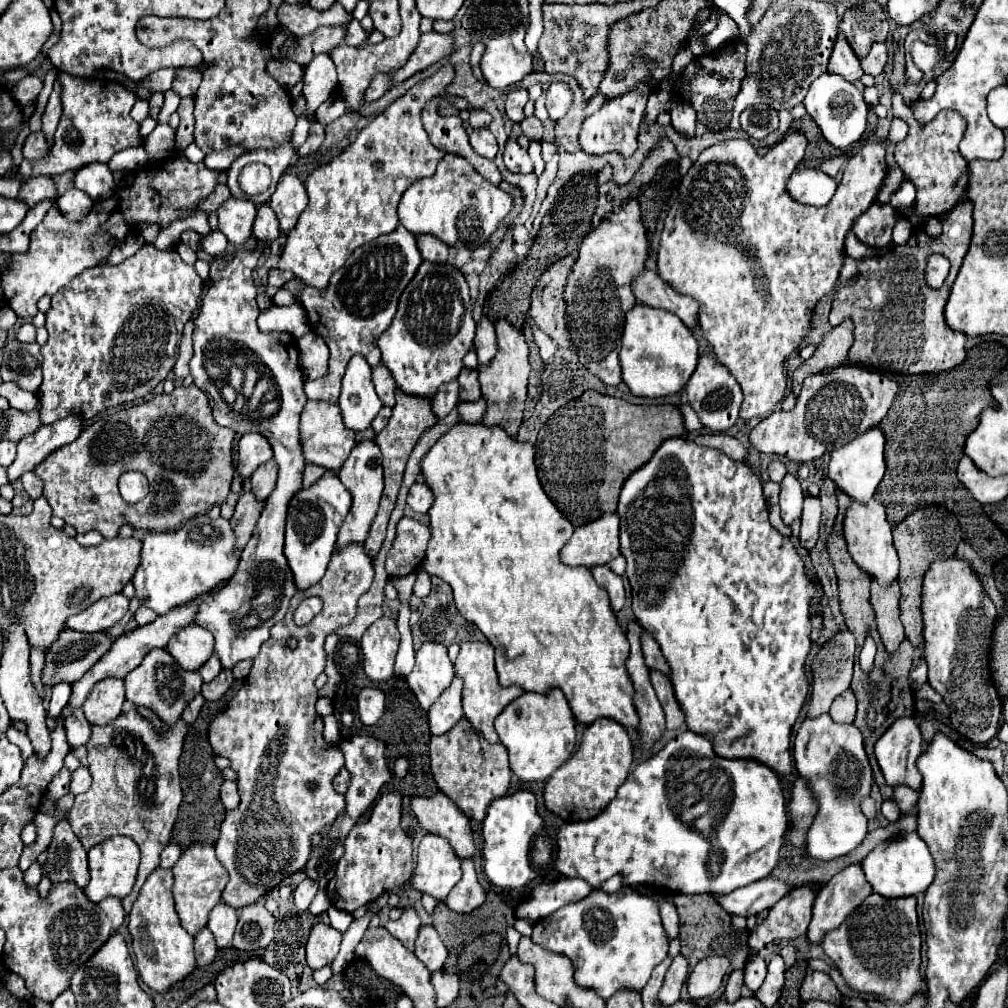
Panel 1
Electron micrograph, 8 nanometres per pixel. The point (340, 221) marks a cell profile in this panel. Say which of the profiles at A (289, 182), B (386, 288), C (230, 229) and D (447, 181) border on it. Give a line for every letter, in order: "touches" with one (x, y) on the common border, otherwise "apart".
A: touches (303, 210)
B: touches (348, 257)
C: apart
D: touches (412, 183)

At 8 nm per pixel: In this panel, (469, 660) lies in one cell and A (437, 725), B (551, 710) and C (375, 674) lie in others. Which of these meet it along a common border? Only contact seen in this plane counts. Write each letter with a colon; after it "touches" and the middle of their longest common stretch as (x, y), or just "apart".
A: touches (460, 694)
B: touches (497, 716)
C: apart

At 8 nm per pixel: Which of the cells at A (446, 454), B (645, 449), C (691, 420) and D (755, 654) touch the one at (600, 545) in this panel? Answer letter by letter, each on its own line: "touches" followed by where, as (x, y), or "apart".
A: touches (566, 563)
B: touches (596, 519)
C: apart
D: touches (618, 533)

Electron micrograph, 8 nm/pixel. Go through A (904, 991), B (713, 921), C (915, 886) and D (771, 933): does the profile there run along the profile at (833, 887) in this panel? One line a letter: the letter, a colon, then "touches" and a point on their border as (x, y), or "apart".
A: touches (845, 918)
B: apart
C: touches (865, 878)
D: touches (811, 910)

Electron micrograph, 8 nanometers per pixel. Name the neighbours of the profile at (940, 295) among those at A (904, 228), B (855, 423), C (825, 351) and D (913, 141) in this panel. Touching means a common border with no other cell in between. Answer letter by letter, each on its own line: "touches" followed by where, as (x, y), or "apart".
A: touches (902, 244)
B: touches (870, 368)
C: touches (853, 334)
D: touches (953, 208)

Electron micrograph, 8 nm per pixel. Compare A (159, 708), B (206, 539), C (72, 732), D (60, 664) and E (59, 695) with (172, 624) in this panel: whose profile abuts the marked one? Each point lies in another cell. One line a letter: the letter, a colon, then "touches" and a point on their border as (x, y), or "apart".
A: touches (143, 658)
B: touches (181, 605)
C: touches (73, 708)
D: touches (94, 663)
E: touches (69, 696)

